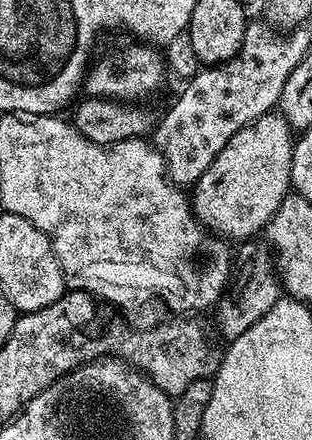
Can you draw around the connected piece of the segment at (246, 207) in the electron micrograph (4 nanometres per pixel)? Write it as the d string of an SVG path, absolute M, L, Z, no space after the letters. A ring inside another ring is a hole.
M282 113L262 114L237 131L193 186L193 209L199 223L227 240L247 240L264 231L292 189L294 151L293 131Z

